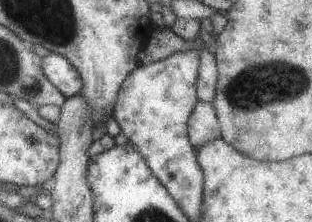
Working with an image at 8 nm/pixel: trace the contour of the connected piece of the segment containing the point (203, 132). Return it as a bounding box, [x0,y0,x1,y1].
[186,100,220,149]

